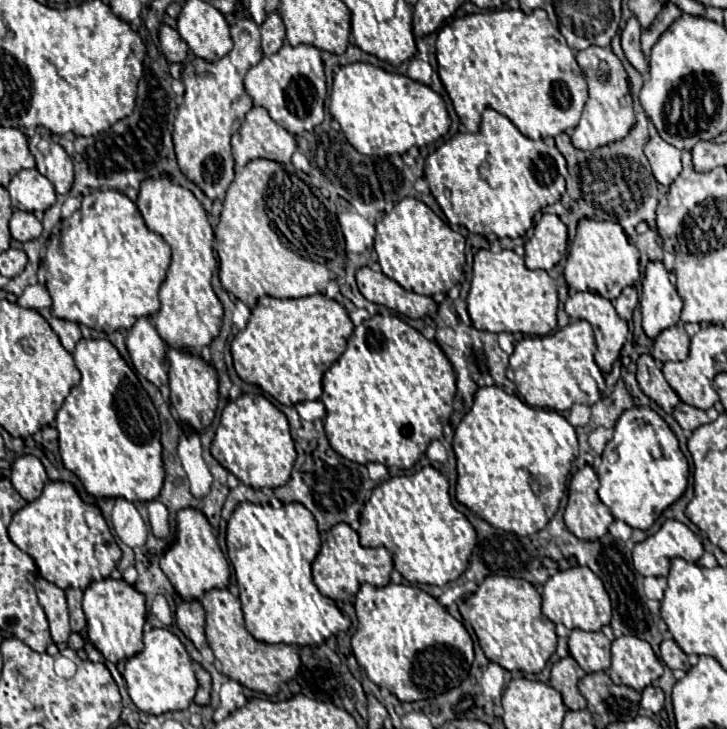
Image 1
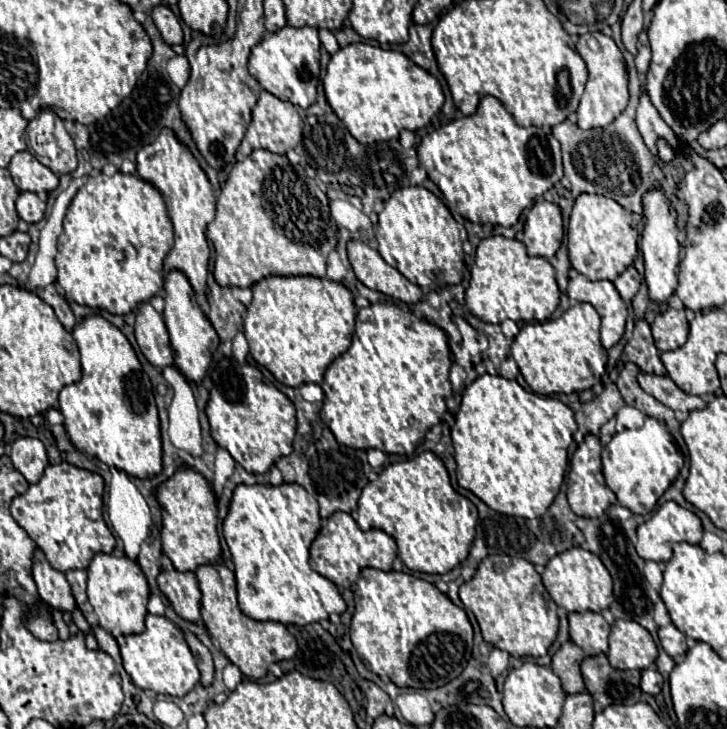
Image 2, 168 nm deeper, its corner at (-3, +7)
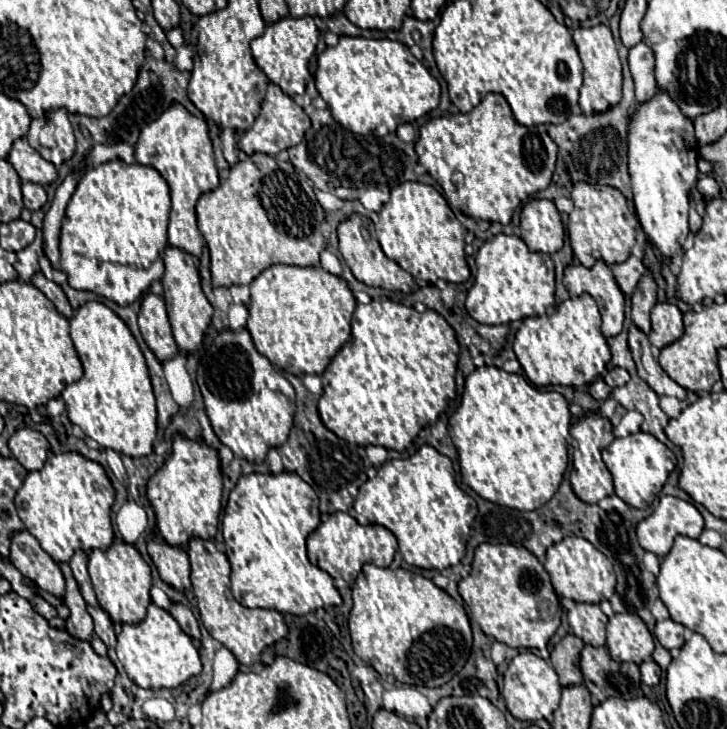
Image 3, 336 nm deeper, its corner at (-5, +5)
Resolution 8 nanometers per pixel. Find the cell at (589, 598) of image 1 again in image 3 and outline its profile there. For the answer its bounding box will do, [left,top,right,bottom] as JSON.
[545,537,615,605]

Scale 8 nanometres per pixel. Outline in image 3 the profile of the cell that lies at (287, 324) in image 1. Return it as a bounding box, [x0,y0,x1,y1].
[247,265,357,375]

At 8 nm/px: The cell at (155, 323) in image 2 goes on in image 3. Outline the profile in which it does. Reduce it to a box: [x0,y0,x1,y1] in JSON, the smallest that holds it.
[139,293,179,363]

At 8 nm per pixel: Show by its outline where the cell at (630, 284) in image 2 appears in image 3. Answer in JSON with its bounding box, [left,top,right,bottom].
[611,255,645,297]

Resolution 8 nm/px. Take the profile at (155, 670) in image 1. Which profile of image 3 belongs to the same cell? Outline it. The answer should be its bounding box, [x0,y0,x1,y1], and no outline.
[117,603,201,689]

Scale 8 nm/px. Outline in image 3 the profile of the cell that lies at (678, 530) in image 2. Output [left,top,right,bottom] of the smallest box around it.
[637,497,703,557]

